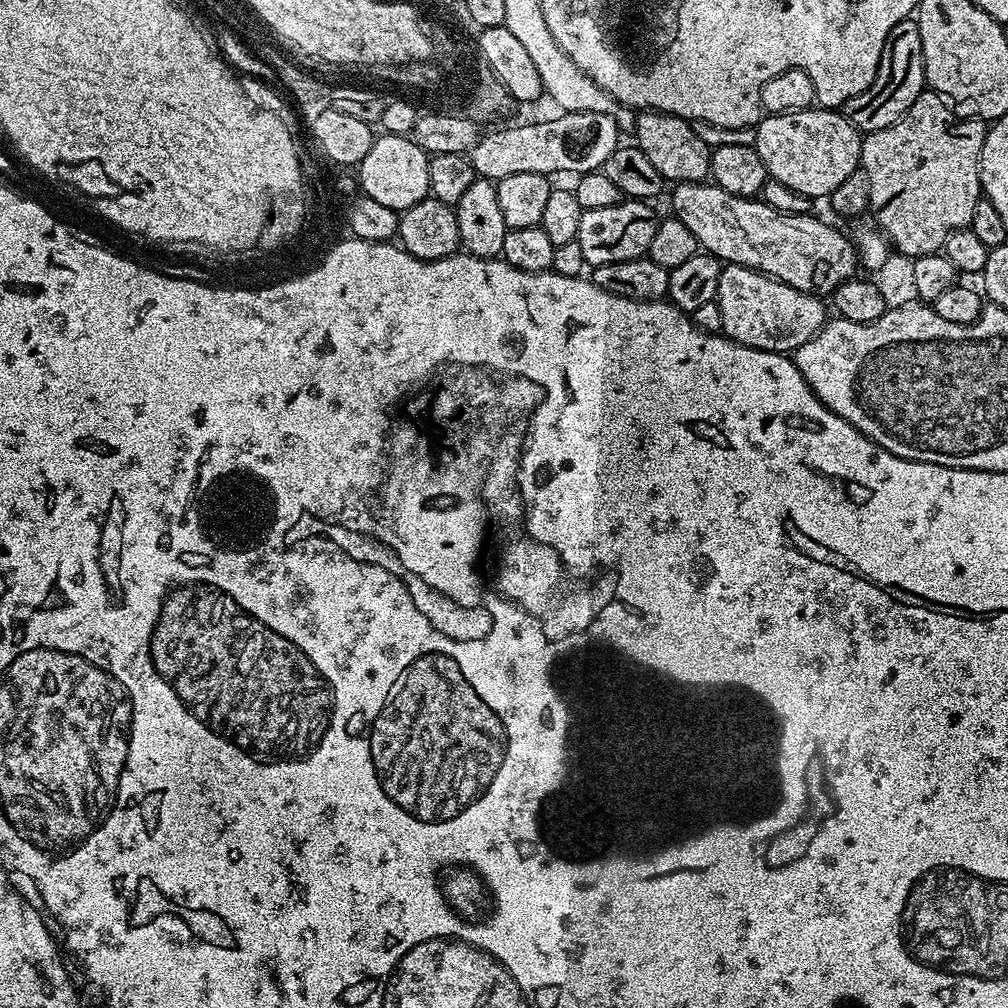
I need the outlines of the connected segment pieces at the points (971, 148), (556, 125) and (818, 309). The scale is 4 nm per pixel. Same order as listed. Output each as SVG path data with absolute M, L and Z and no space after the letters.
M925 90L920 93L920 97L906 110L906 114L898 122L886 126L882 130L874 130L867 133L860 141L860 167L866 170L870 177L870 216L873 216L875 227L884 233L884 239L899 255L915 258L925 256L931 252L940 252L943 249L946 238L959 228L966 228L971 225L974 218L974 206L982 199L982 189L980 186L980 155L984 145L984 134L986 131L985 121L979 118L965 118L957 114L950 107L949 101L938 92Z
M560 112L553 120L540 120L537 124L516 124L513 128L500 128L477 139L467 153L477 177L490 181L510 178L510 174L542 174L555 177L555 172L583 174L603 169L606 158L621 147L622 133L606 114L589 112Z
M744 264L721 267L715 301L718 310L722 310L720 332L729 340L754 350L795 353L796 349L810 342L810 338L817 336L826 323L825 301L821 297L794 290L794 286L786 286L773 276L765 276Z

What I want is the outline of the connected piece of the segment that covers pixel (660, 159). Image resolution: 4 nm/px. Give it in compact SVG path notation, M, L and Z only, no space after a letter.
M637 111L634 139L635 147L650 158L654 170L658 170L665 182L673 185L699 184L709 179L712 149L702 142L702 138L698 138L695 127L682 117L674 116L671 112Z

